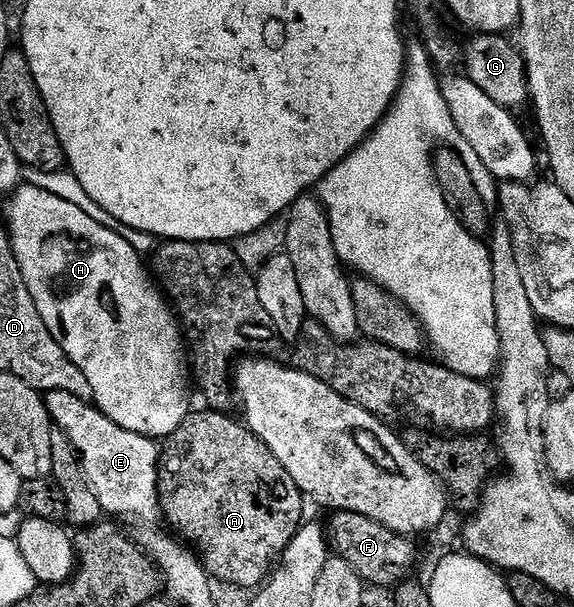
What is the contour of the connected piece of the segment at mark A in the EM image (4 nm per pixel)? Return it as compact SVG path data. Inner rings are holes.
M224 411L207 412L189 412L187 419L163 442L160 455L160 512L163 520L168 520L181 533L179 536L194 547L209 577L217 582L237 585L240 589L255 591L268 580L280 554L299 531L305 520L306 498L294 479L290 479L286 467L274 459L270 447L259 441L247 425L237 418L236 422L234 418L227 417L229 414Z

